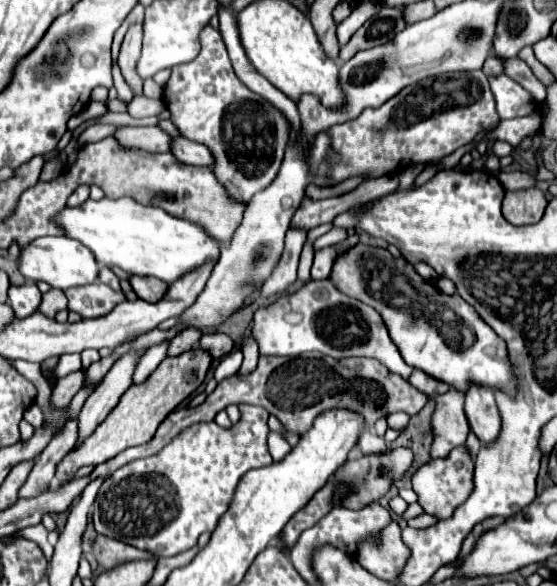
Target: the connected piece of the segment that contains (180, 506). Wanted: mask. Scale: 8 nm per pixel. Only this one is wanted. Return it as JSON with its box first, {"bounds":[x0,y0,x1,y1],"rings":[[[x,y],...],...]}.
{"bounds":[93,405,273,557],"rings":[[[238,405],[238,408],[241,411],[241,421],[231,429],[223,429],[217,423],[193,423],[159,453],[145,459],[135,459],[113,471],[101,485],[99,495],[93,503],[97,533],[129,543],[137,549],[151,551],[159,557],[171,557],[195,547],[199,535],[213,531],[223,513],[229,509],[241,477],[251,469],[267,467],[273,463],[267,451],[269,411],[255,405]]]}

